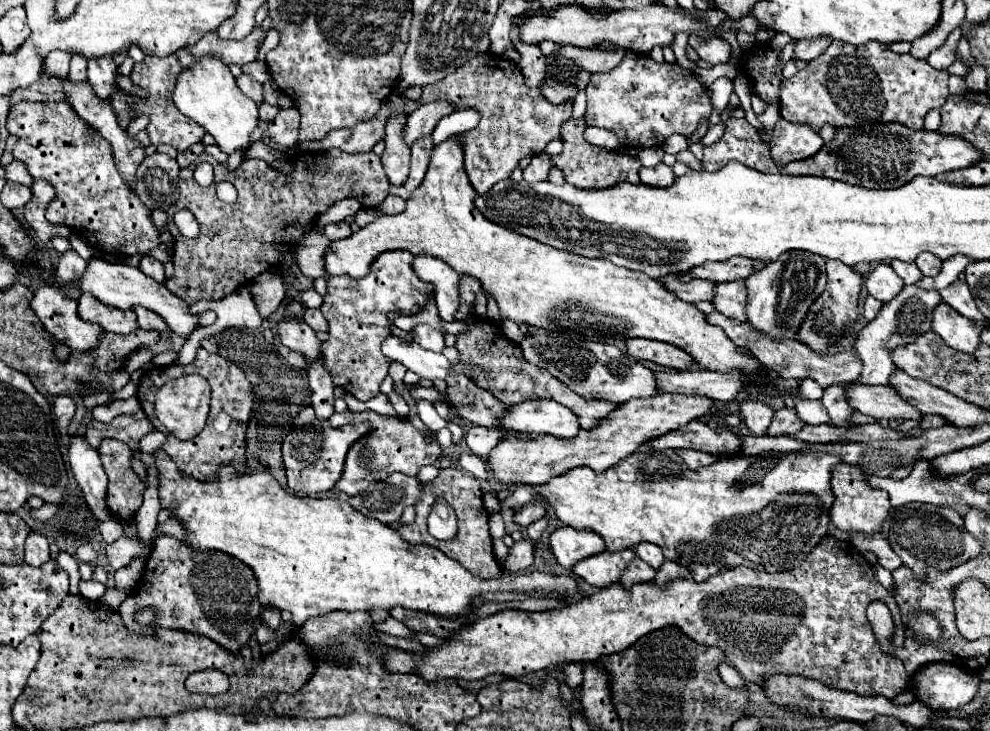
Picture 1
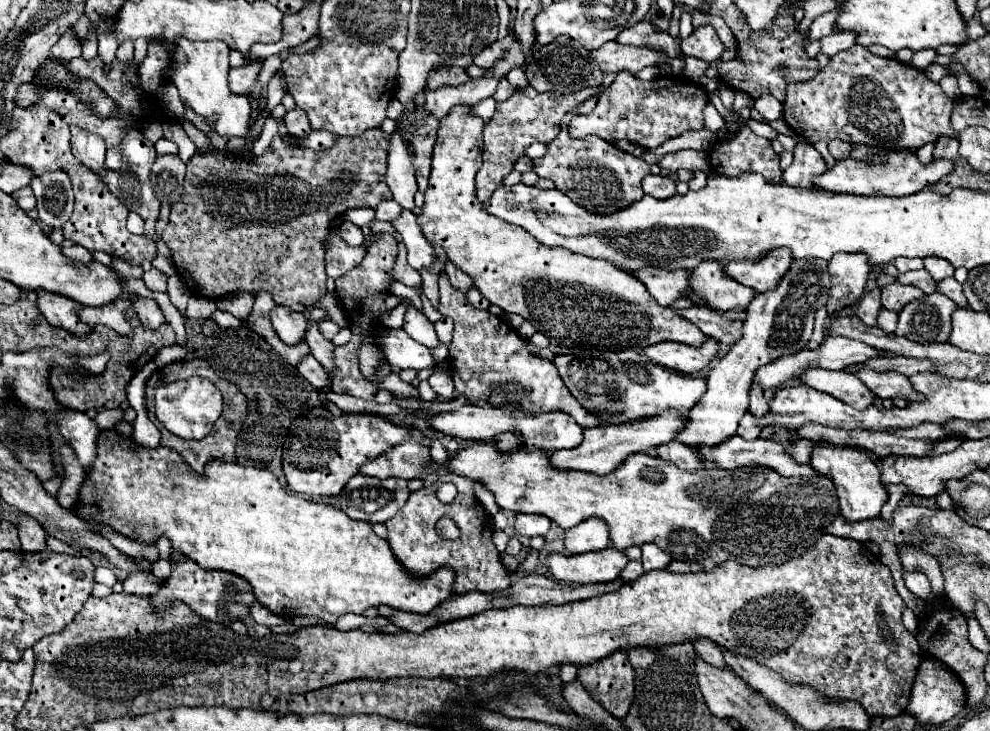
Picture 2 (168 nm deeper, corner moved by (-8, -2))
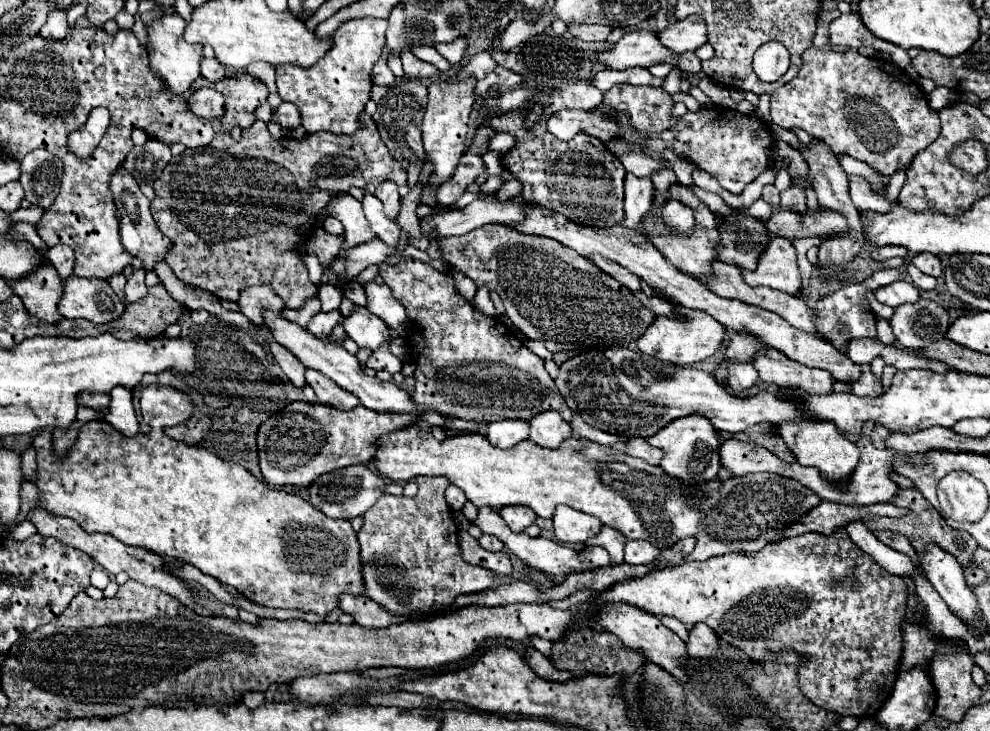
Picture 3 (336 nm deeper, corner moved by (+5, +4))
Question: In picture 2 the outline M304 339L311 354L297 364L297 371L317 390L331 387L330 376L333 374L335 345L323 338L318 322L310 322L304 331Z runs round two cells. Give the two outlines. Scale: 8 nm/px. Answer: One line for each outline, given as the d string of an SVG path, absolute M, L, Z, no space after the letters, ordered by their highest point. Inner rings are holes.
M311 321L304 332L304 339L309 345L311 354L313 354L313 357L317 359L318 363L321 363L323 368L328 371L329 376L331 376L334 366L333 351L336 346L332 341L327 341L327 339L323 338L323 334L318 327L318 322Z
M313 354L307 355L297 364L297 371L306 381L309 381L317 390L324 390L331 387L331 380L328 371L318 363Z

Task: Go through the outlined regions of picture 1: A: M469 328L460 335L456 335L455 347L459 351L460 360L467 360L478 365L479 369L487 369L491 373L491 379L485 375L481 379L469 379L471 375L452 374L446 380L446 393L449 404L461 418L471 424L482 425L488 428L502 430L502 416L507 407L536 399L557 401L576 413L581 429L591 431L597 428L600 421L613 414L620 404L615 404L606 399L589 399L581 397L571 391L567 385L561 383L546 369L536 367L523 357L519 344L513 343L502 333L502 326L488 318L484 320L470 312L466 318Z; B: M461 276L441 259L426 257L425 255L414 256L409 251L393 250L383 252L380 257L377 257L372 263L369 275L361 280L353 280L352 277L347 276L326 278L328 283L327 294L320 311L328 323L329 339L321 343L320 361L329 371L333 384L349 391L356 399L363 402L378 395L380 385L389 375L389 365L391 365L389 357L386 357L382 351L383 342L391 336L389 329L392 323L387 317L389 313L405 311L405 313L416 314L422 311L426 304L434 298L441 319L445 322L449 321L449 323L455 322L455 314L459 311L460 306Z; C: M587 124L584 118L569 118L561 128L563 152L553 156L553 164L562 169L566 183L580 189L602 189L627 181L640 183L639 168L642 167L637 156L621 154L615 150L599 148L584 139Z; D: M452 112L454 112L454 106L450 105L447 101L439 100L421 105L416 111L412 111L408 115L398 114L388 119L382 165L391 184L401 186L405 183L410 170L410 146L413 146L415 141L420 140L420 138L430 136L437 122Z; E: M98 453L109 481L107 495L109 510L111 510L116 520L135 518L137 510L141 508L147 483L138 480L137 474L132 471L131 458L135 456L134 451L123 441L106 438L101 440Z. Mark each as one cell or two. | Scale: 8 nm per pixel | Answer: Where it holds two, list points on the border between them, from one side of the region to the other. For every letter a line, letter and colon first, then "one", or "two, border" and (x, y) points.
A: two, border (475, 379), (474, 381), (479, 386), (489, 390), (507, 406)
B: two, border (415, 256), (411, 266), (419, 277), (433, 285), (434, 297)
C: one
D: two, border (408, 115), (401, 126), (401, 135), (409, 146)
E: one

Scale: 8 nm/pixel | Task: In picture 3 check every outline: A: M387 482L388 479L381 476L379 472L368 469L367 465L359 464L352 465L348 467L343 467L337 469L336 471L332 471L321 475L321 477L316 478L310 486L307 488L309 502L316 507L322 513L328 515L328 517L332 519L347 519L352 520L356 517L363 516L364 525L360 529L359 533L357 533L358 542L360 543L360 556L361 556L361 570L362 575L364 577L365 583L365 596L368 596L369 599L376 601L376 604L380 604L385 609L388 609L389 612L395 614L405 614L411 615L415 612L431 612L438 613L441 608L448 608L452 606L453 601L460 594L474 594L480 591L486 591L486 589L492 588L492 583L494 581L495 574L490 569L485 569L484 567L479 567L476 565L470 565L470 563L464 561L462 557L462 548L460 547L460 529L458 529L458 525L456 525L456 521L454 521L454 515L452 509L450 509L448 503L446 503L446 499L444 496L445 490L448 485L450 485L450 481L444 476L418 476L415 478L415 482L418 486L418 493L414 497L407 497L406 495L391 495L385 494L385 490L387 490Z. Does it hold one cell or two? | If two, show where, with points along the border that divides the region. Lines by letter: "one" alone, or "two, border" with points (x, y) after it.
A: two, border (385, 494), (382, 494), (363, 516)

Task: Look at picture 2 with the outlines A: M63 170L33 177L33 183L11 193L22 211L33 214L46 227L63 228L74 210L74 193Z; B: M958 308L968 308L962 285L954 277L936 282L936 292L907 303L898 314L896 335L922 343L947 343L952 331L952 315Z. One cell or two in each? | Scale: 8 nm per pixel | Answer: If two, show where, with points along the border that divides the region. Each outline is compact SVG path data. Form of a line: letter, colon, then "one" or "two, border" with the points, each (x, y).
A: two, border (30, 186), (35, 197), (34, 213)
B: two, border (936, 292), (938, 291), (948, 296), (958, 307)

